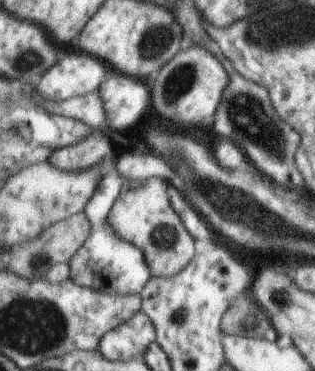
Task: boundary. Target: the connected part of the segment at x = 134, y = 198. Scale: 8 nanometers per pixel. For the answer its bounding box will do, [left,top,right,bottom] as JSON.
[108,177,196,278]

